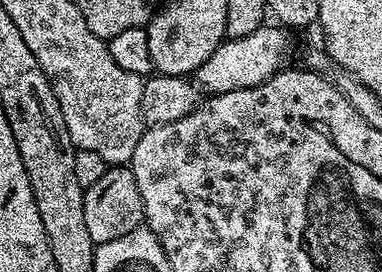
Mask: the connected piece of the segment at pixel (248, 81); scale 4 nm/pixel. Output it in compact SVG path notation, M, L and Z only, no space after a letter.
M263 26L247 36L235 36L223 40L212 58L204 62L196 73L196 83L203 93L219 96L232 90L244 90L248 86L260 86L291 63L290 55L294 52L294 40L289 31L282 26Z

